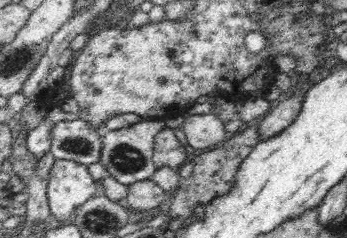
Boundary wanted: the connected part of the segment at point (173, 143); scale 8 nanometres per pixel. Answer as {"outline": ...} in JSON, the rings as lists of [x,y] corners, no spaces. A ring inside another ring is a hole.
{"outline":[[[164,127],[157,134],[153,148],[153,163],[156,168],[169,166],[176,169],[186,160],[186,148],[174,135],[170,127]]]}

